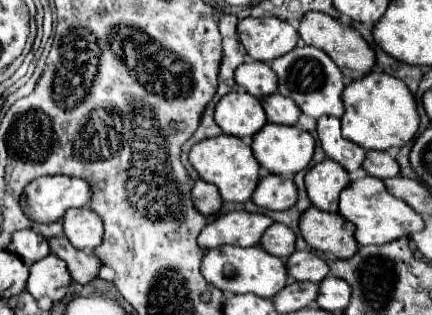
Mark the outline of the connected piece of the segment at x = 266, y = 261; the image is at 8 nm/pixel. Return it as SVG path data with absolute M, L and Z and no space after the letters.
M220 245L210 249L204 259L202 259L202 275L204 279L218 287L224 293L236 295L236 293L254 293L258 297L274 297L286 281L288 281L288 271L282 259L266 253L262 247L236 247L236 245Z

